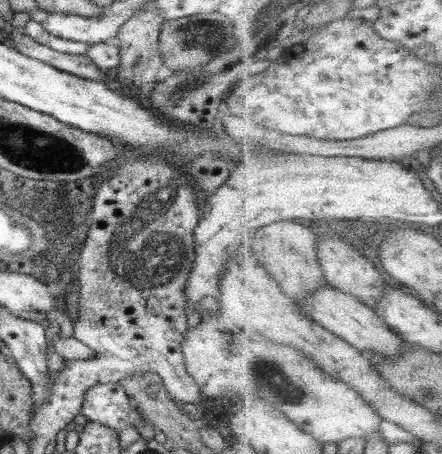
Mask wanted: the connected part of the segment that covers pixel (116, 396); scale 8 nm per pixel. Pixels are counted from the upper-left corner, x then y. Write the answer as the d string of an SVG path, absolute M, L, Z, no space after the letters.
M119 382L90 387L86 391L81 414L88 421L102 423L116 432L128 426L138 430L138 424L144 420L142 412L132 406L129 395Z

